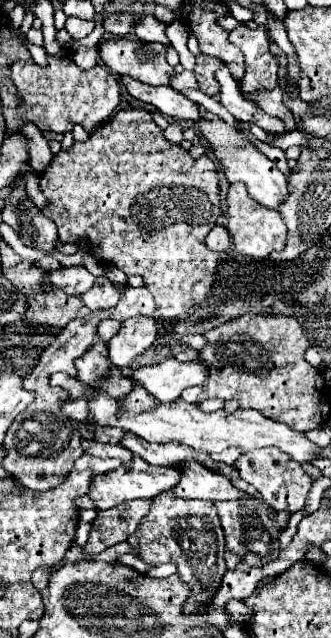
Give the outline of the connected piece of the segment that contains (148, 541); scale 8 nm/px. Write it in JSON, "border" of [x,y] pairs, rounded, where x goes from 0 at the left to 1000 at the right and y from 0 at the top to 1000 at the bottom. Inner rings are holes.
{"border":[[[511,770],[468,779],[468,792],[450,807],[420,820],[414,832],[384,845],[384,851],[408,861],[414,873],[450,886],[523,882],[535,886],[535,901],[553,914],[571,914],[571,939],[553,951],[553,964],[595,967],[625,955],[668,920],[668,908],[686,895],[680,886],[680,845],[662,820],[662,807],[644,788],[595,785],[595,782],[541,782]]]}

